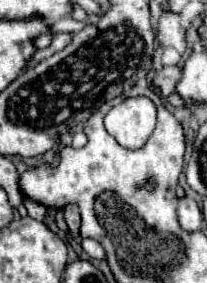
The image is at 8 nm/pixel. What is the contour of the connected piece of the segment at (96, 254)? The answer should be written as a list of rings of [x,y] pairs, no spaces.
[[[83,239],[81,247],[89,253],[89,257],[93,257],[93,259],[105,259],[105,249],[101,247],[99,241],[95,241],[95,239]]]

